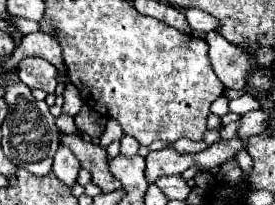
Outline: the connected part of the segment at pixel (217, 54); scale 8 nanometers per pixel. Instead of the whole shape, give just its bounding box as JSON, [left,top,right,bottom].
[205,33,253,89]

